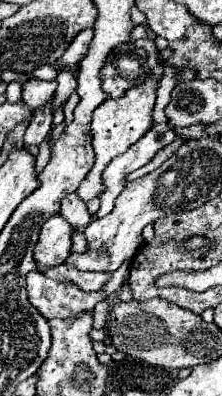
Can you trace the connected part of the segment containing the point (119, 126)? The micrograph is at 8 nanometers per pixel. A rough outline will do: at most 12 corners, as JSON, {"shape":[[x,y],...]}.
{"shape":[[155,80],[95,108],[97,162],[79,186],[83,202],[105,190],[103,170],[151,126]]}

